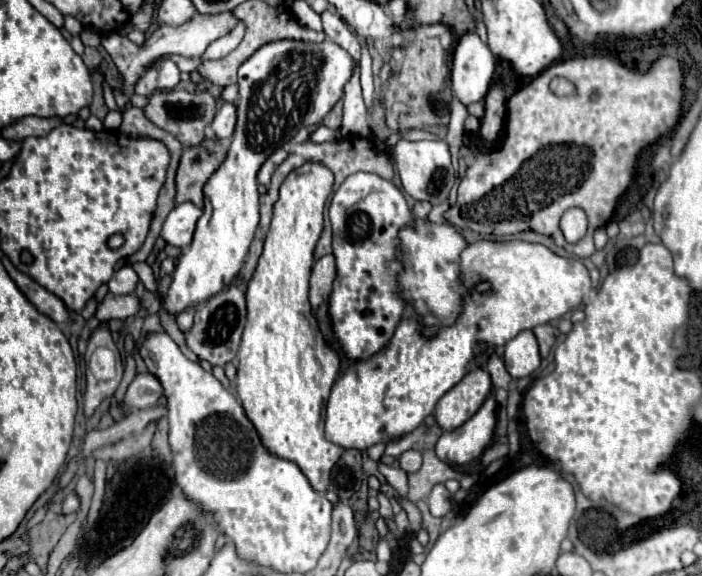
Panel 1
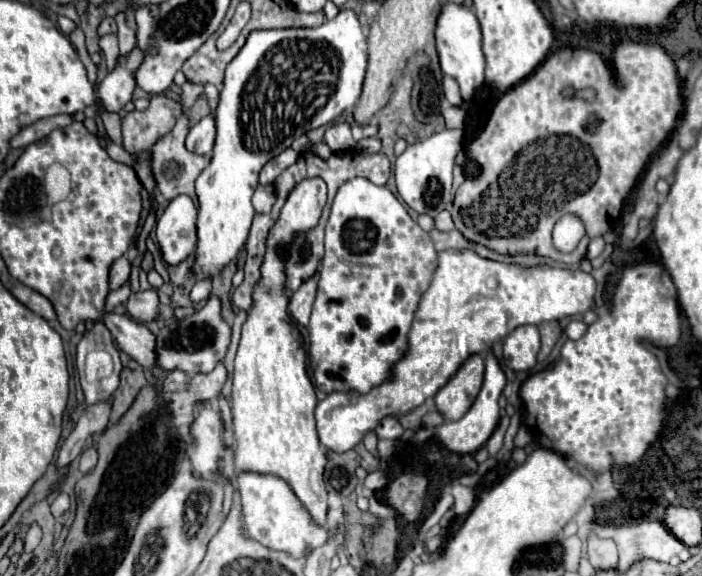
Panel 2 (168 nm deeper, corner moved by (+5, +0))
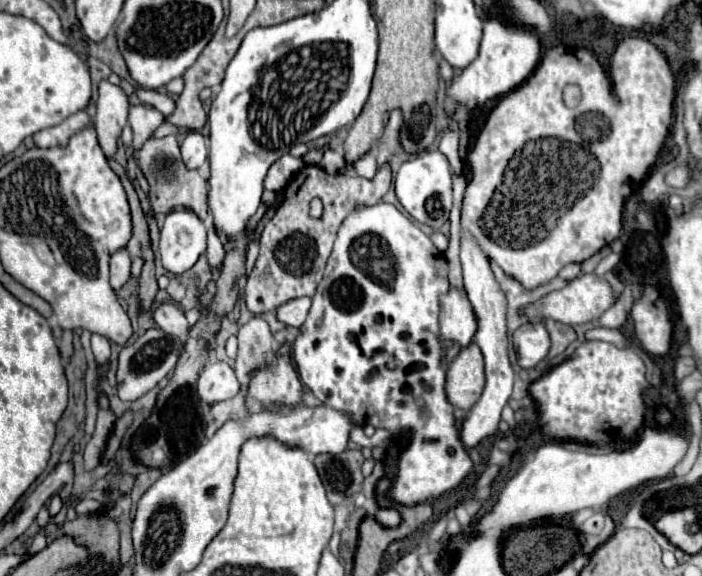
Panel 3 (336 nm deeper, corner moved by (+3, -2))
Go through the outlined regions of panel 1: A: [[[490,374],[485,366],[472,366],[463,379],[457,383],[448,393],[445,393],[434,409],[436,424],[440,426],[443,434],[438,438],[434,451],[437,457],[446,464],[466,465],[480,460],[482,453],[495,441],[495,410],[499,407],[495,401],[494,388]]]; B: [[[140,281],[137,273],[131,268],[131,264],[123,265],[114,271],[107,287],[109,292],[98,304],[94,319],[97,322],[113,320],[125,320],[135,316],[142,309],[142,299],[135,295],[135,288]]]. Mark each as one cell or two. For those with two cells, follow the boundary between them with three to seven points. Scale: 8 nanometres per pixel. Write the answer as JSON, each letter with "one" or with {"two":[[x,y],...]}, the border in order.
{"A":{"two":[[492,391],[471,416],[452,430],[444,432]]},"B":{"two":[[109,292],[118,295],[134,292]]}}

